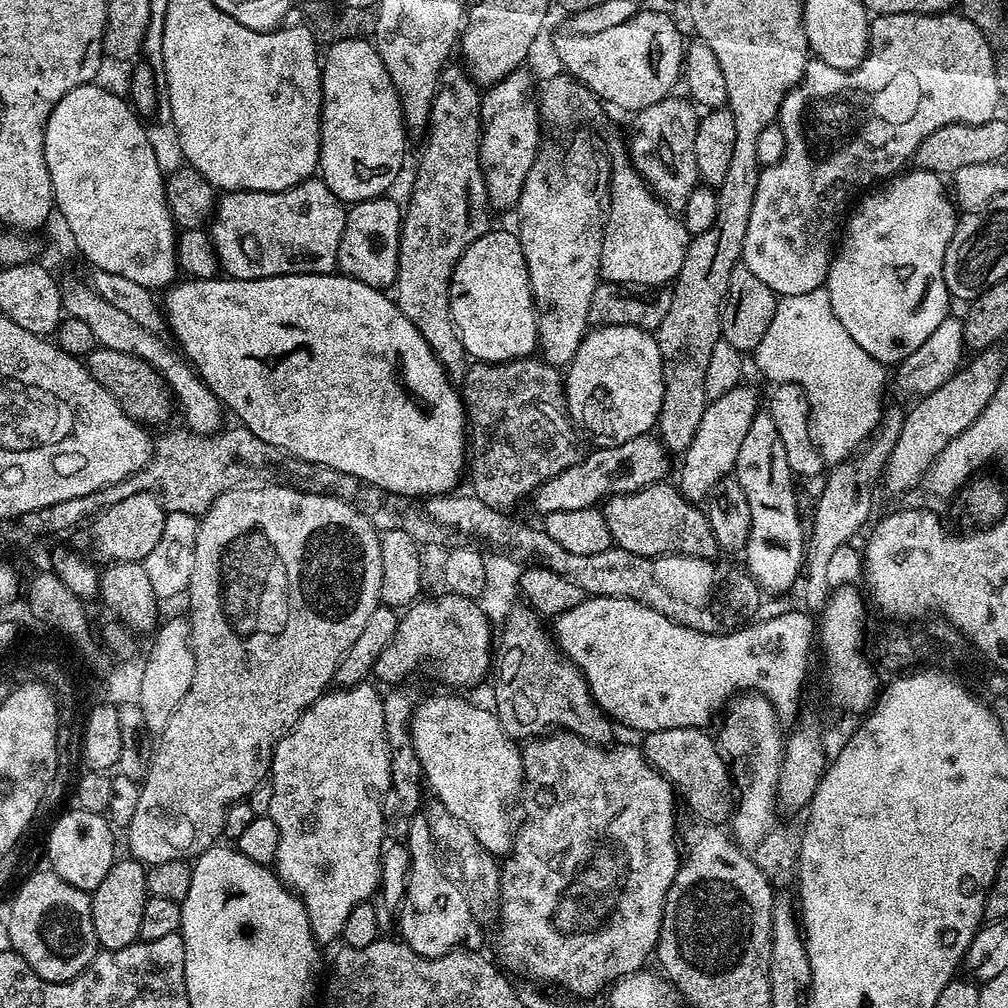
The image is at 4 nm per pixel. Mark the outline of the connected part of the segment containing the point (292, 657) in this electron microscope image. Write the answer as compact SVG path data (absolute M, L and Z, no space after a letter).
M261 483L259 486L241 486L231 488L221 494L199 517L194 542L194 568L190 570L190 582L186 589L188 596L188 612L186 619L192 653L194 654L194 678L190 682L190 690L186 690L186 698L178 702L178 710L170 714L170 722L166 722L166 730L159 733L154 751L148 761L148 771L140 784L138 806L134 818L130 818L126 829L128 848L133 857L145 866L174 862L175 860L191 861L213 847L216 839L221 839L224 830L224 819L228 807L243 801L269 775L272 767L272 752L276 743L292 731L298 718L313 704L319 696L329 691L336 675L336 663L354 646L358 634L370 622L370 614L381 607L380 587L382 586L382 550L380 549L380 533L370 526L368 519L357 508L350 506L337 496L323 496L313 492L303 492L297 488L289 488L286 484Z

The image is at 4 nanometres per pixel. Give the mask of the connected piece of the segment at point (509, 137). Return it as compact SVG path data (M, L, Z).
M527 67L515 68L510 75L491 85L480 98L480 165L493 209L515 209L520 202L526 178L542 147L542 121L533 95L532 76Z

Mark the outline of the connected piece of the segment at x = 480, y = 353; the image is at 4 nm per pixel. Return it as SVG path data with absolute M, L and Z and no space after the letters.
M490 230L482 238L478 238L462 254L458 266L454 266L454 274L450 282L450 310L452 311L452 321L456 327L456 332L462 338L462 346L467 350L469 357L473 361L486 364L500 364L503 360L522 360L531 357L538 348L538 337L536 335L536 302L532 299L532 287L528 277L528 263L522 254L519 235L512 232L496 232Z

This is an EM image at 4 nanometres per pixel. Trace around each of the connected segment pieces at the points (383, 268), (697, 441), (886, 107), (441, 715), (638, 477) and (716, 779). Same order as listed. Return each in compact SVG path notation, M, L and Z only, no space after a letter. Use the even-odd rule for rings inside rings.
M385 194L369 200L358 200L347 209L348 217L336 259L337 269L343 275L381 290L391 289L398 274L402 208L390 197L391 195Z
M748 382L740 383L737 388L730 390L730 394L722 394L722 398L708 401L704 407L702 422L698 422L698 430L694 430L694 438L682 454L681 460L684 461L680 464L678 490L685 500L707 501L710 489L735 469L738 449L746 439L746 430L750 430L750 422L761 408L762 396Z
M894 14L893 16L875 17L875 19L873 19L870 24L870 31L868 34L868 52L864 55L863 62L857 68L853 68L851 72L843 72L834 66L826 66L826 62L822 62L821 60L815 58L809 59L806 70L804 71L803 78L801 78L801 80L799 80L798 83L795 84L795 86L793 86L786 94L786 98L780 107L780 115L778 117L778 123L780 127L783 128L784 137L786 138L786 150L782 154L782 158L780 161L778 161L778 163L776 163L774 166L763 169L763 171L760 173L760 177L758 178L758 190L754 194L754 206L750 206L750 223L746 225L746 238L742 242L742 250L740 251L742 262L750 270L750 274L755 274L760 281L766 282L766 286L770 286L770 290L775 292L777 297L793 296L794 294L810 294L810 290L818 290L819 288L825 287L828 278L828 267L832 265L832 257L834 255L834 240L832 244L832 235L834 235L835 232L837 235L838 229L841 227L842 221L845 219L846 208L844 212L844 203L847 202L848 195L851 194L852 188L864 188L863 190L868 190L873 187L874 182L884 182L889 178L897 175L897 173L899 173L901 169L907 165L904 163L906 163L907 160L909 163L909 161L915 157L920 143L922 143L922 141L924 141L924 139L927 138L927 136L930 134L934 134L934 130L938 130L947 124L981 124L982 122L993 119L993 117L997 115L996 107L1002 103L1002 97L1000 91L998 90L998 78L996 77L996 67L994 66L994 58L992 57L990 46L986 42L986 38L982 34L982 30L978 30L978 26L974 26L974 22L970 22L967 16L963 14L955 14L956 16L952 15L953 14L941 14L938 16L915 16L914 14ZM828 96L832 100L838 99L839 96L844 96L845 105L838 105L836 108L837 113L828 112ZM855 128L860 128L860 136L854 137L853 140L840 140L840 132L852 132L855 130Z
M452 694L456 696L428 696L417 703L415 710L412 711L412 745L418 754L418 762L424 771L423 779L432 787L431 795L435 799L442 802L442 806L446 806L446 810L450 810L450 814L454 818L458 818L462 822L466 822L466 826L470 826L470 830L474 830L474 838L478 838L478 842L482 842L482 846L493 856L500 858L505 854L511 853L512 842L514 839L514 820L512 824L512 812L508 807L512 803L517 803L518 797L521 795L522 789L525 787L524 782L524 758L521 749L514 743L512 737L507 736L502 730L502 726L498 722L495 711L491 707L475 708L468 700L463 700L463 695Z
M649 434L630 438L630 442L622 442L618 446L596 448L585 455L574 466L562 470L554 478L547 480L534 493L536 508L540 514L557 512L558 510L582 510L597 507L609 496L621 496L659 484L668 472L670 453L655 435Z
M675 728L674 730L658 730L649 732L643 737L642 751L648 759L648 765L656 772L662 773L673 788L676 789L679 799L688 803L697 821L723 825L732 815L734 807L734 792L730 787L730 764L723 752L720 751L715 739L703 728Z

